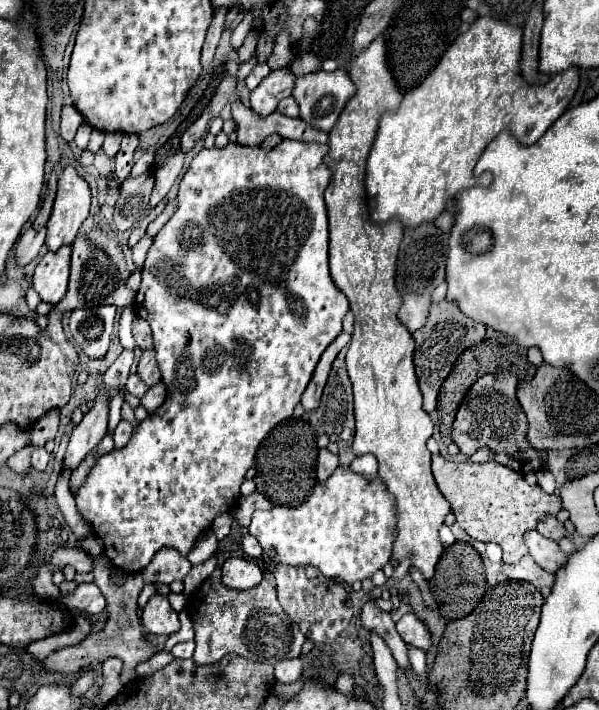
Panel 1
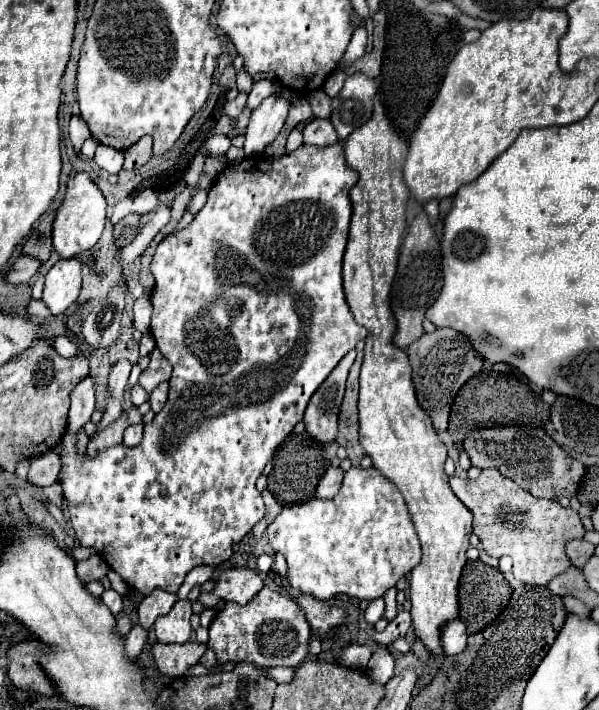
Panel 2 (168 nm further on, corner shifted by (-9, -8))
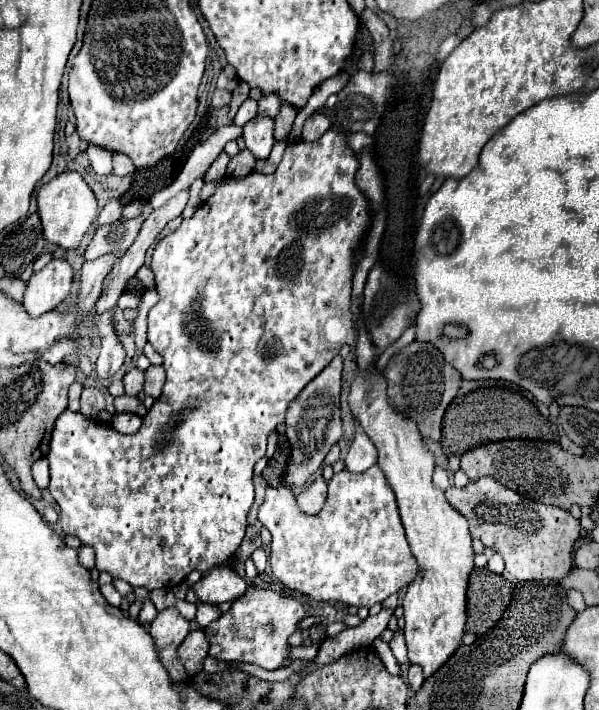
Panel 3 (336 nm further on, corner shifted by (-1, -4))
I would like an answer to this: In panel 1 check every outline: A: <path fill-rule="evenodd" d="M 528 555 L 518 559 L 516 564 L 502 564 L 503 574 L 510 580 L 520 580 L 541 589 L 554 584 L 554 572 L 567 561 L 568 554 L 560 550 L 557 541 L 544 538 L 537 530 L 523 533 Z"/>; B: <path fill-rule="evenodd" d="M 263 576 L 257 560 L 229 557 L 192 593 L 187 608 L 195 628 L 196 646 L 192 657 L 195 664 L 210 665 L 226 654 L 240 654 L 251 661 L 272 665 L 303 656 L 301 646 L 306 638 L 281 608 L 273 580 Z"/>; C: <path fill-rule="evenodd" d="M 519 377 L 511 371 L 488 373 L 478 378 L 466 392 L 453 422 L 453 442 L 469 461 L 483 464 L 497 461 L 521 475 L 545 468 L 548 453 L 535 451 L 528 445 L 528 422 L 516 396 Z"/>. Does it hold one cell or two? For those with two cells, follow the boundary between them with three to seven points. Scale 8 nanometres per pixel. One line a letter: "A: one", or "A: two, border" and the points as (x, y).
A: two, border (528, 554), (540, 567), (553, 573)
B: two, border (221, 567), (221, 580), (227, 586), (235, 589), (252, 587), (263, 579)
C: two, border (469, 457), (481, 446), (487, 446), (493, 452), (494, 460)

